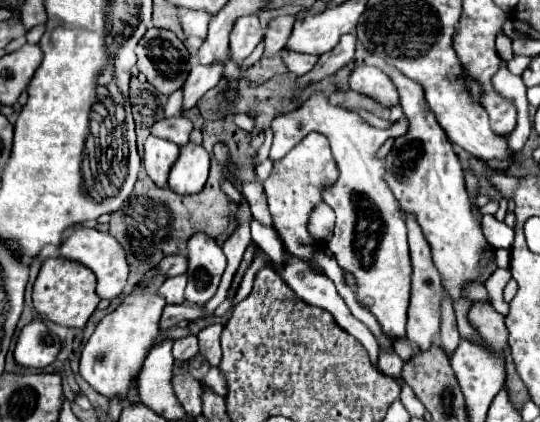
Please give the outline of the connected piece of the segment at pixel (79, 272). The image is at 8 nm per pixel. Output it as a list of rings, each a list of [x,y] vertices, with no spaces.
[[[64,257],[46,259],[34,283],[32,301],[34,301],[34,309],[48,321],[64,327],[82,329],[100,301],[100,297],[96,295],[96,275],[86,265]]]

